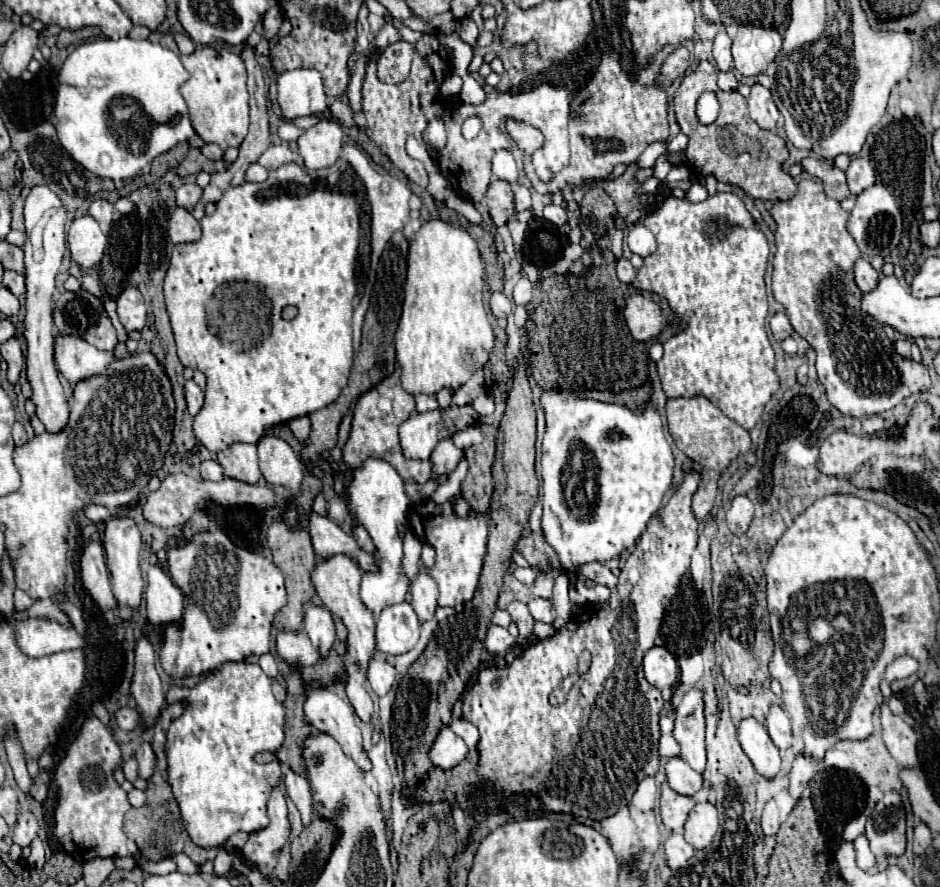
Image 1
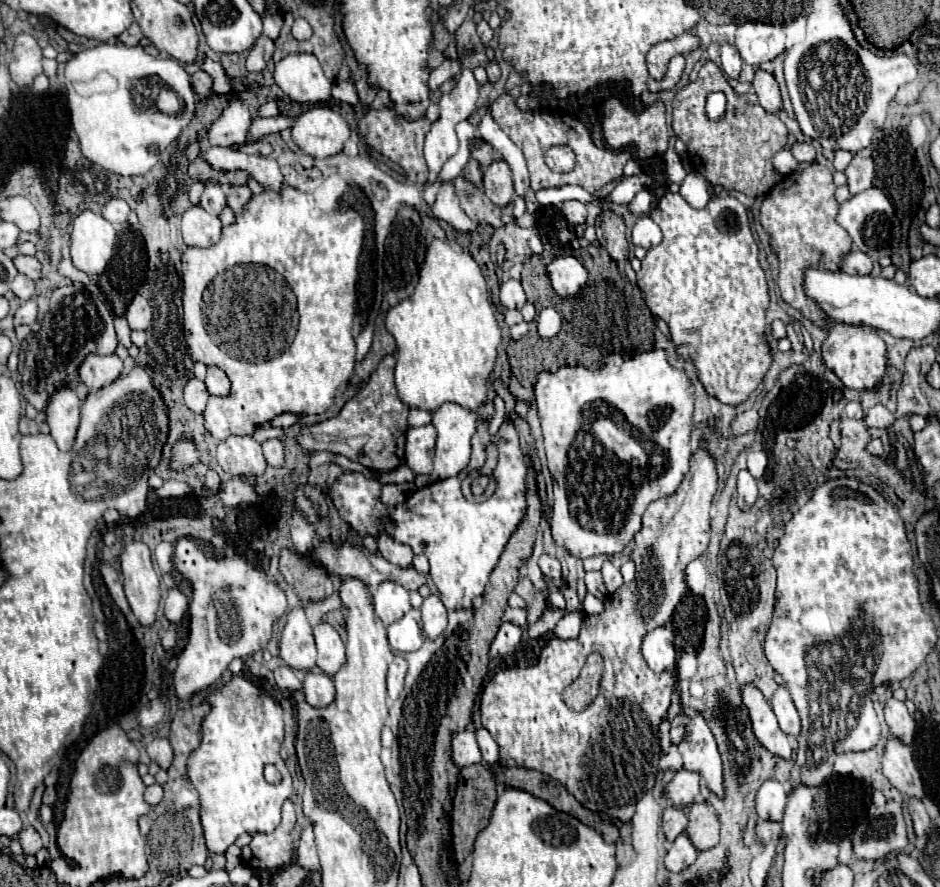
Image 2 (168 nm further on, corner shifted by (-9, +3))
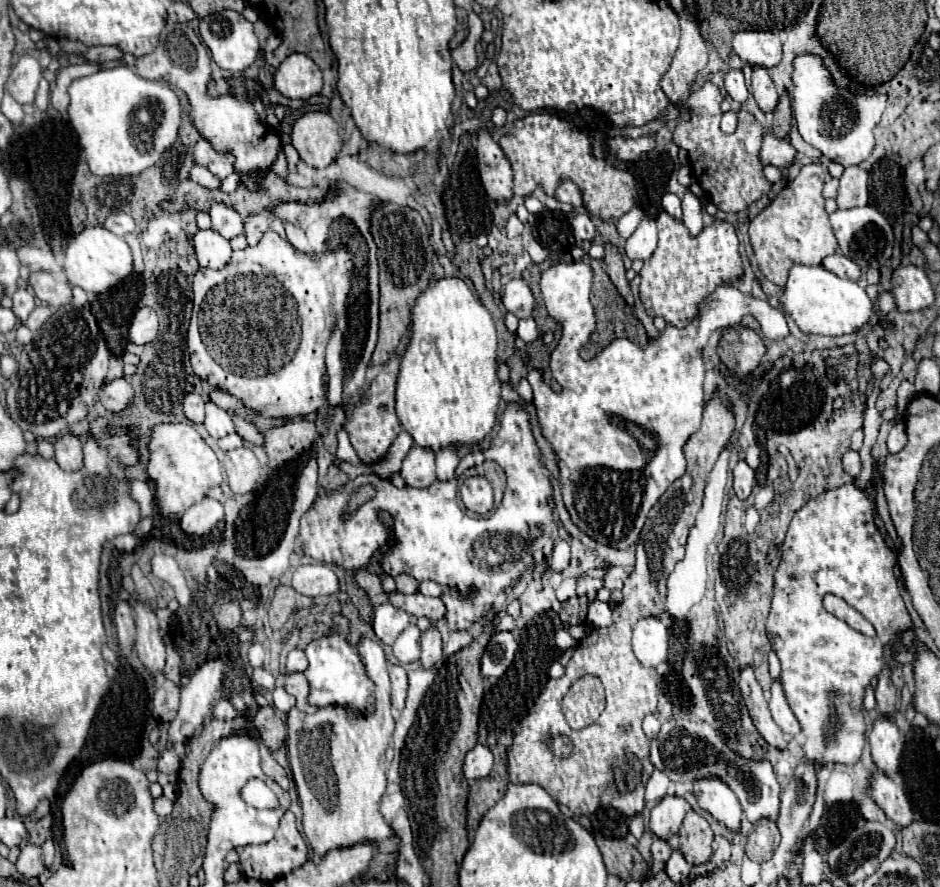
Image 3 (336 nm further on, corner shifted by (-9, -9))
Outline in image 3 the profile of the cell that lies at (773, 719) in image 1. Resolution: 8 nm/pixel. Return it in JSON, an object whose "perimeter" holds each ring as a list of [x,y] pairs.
{"perimeter":[[[774,679],[772,681],[772,689],[770,689],[770,701],[768,701],[768,707],[770,707],[770,713],[774,717],[774,721],[780,725],[780,729],[784,733],[790,733],[790,735],[798,735],[800,733],[800,725],[798,725],[798,719],[794,717],[786,697],[784,697],[784,689],[782,689],[782,683],[780,679]]]}

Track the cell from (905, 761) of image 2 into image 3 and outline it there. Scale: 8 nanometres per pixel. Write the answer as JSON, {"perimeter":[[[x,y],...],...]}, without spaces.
{"perimeter":[[[882,715],[874,721],[874,727],[868,735],[872,747],[872,761],[882,773],[898,775],[900,755],[902,755],[902,741],[900,731],[894,723],[894,717]]]}

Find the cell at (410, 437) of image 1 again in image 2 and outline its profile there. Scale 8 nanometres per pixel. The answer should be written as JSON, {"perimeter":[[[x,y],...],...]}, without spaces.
{"perimeter":[[[432,423],[422,427],[410,427],[406,433],[406,465],[420,475],[432,471],[436,445],[436,429]]]}

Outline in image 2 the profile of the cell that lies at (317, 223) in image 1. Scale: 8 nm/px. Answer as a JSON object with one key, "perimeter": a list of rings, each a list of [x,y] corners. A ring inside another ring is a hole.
{"perimeter":[[[264,187],[262,193],[252,195],[250,201],[244,205],[244,209],[240,213],[236,213],[236,221],[232,225],[222,227],[222,237],[220,237],[218,243],[214,243],[208,249],[188,247],[182,255],[184,339],[188,343],[190,359],[200,361],[204,365],[220,367],[232,383],[230,393],[226,397],[210,397],[206,411],[204,411],[206,431],[220,441],[224,441],[230,435],[254,435],[254,431],[260,425],[272,421],[276,415],[282,415],[282,413],[320,415],[334,403],[334,395],[336,395],[338,387],[344,385],[352,375],[352,369],[354,369],[354,363],[356,363],[356,343],[354,343],[354,337],[352,337],[352,315],[356,315],[356,279],[358,279],[358,257],[360,257],[364,241],[364,219],[352,207],[350,209],[336,209],[336,211],[322,213],[322,215],[316,215],[312,207],[314,205],[312,205],[310,193],[304,193],[304,191],[294,189],[294,187],[282,187],[280,191]],[[242,267],[246,267],[250,271],[236,273],[236,271],[242,271]],[[264,269],[270,269],[274,273],[264,273]]]}

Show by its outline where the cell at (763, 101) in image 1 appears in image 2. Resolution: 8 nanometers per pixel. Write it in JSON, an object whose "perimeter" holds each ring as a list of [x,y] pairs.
{"perimeter":[[[758,69],[754,75],[754,91],[758,95],[760,105],[768,111],[768,113],[778,113],[782,109],[782,97],[780,97],[780,87],[774,79],[774,75]]]}

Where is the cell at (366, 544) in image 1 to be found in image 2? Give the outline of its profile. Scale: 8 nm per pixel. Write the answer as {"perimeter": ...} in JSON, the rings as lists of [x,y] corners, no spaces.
{"perimeter":[[[380,531],[380,535],[376,537],[376,543],[378,543],[378,551],[382,553],[382,557],[394,565],[400,565],[400,567],[410,567],[412,565],[412,549],[404,543],[398,543],[394,541],[392,535],[388,535],[386,531]]]}

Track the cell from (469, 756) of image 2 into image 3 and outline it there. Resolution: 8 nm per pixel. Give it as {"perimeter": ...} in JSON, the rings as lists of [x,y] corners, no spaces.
{"perimeter":[[[476,745],[468,755],[466,755],[466,761],[464,761],[464,775],[466,779],[484,779],[490,775],[492,771],[492,765],[494,765],[494,755],[488,747],[484,745]]]}

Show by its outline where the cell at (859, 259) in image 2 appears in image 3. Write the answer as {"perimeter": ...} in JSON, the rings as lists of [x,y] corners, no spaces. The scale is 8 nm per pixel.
{"perimeter":[[[832,253],[828,257],[822,259],[822,267],[842,279],[858,279],[860,277],[860,269],[854,261],[850,261],[848,257],[844,257],[842,253]]]}

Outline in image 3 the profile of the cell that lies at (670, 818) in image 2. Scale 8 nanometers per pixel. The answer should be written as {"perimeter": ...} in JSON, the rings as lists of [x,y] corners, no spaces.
{"perimeter":[[[654,839],[650,851],[652,851],[652,861],[656,861],[656,863],[660,863],[660,865],[664,865],[664,863],[668,861],[670,853],[672,853],[670,845],[668,845],[666,841],[658,841],[658,839]]]}

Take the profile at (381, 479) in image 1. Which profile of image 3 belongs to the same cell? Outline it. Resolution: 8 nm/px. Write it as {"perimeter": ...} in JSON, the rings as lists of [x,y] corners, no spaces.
{"perimeter":[[[384,603],[374,609],[374,619],[372,619],[374,633],[386,645],[392,645],[408,625],[410,625],[410,615],[402,609],[396,609],[390,603]]]}

